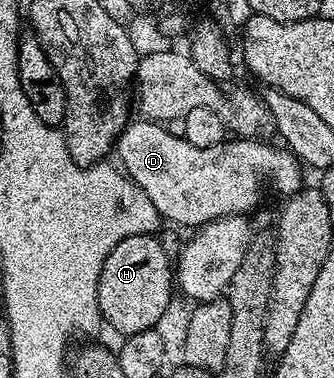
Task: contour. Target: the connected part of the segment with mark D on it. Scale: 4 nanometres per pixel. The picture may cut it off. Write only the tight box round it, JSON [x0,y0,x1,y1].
[115,120,303,228]

